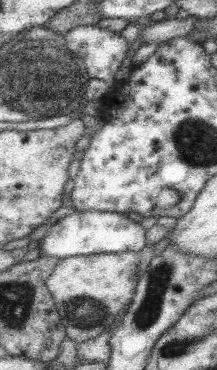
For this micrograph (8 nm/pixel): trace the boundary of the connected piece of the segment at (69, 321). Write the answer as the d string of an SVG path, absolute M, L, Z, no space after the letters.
M131 251L97 253L59 259L49 274L46 286L48 291L52 293L56 310L63 318L64 328L71 340L78 344L99 335L105 330L110 331L112 329L113 321L116 321L118 312L121 312L125 305L129 306L129 302L131 302L138 281L138 264L139 254Z

